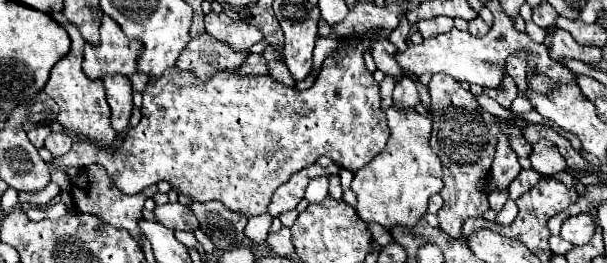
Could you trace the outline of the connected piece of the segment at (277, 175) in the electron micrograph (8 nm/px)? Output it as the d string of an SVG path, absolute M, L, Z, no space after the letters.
M375 29L359 35L357 43L343 41L327 55L313 87L305 91L287 87L269 75L241 77L235 69L215 73L207 83L197 81L191 73L181 73L177 67L167 69L163 77L147 83L143 91L141 123L125 133L119 151L107 151L81 139L67 155L49 163L61 171L67 167L81 169L99 163L107 169L113 183L127 195L135 195L159 181L169 181L173 189L191 195L195 201L221 201L227 209L239 211L247 217L267 213L275 189L287 183L293 173L313 165L319 157L331 157L337 165L355 173L385 149L391 133L379 105L379 85L363 63L363 53L371 49L373 37L381 31L383 29Z

